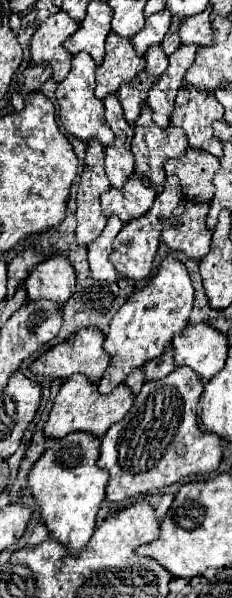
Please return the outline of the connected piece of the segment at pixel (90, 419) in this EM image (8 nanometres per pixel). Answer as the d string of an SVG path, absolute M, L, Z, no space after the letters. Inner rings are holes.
M73 374L69 376L59 394L55 396L55 406L51 408L47 426L45 426L45 436L51 438L63 438L69 432L91 432L95 436L103 436L107 432L107 428L119 420L123 420L123 416L129 412L131 404L135 400L135 394L131 392L131 388L127 384L119 384L109 396L97 392L97 386L85 376L85 374Z

